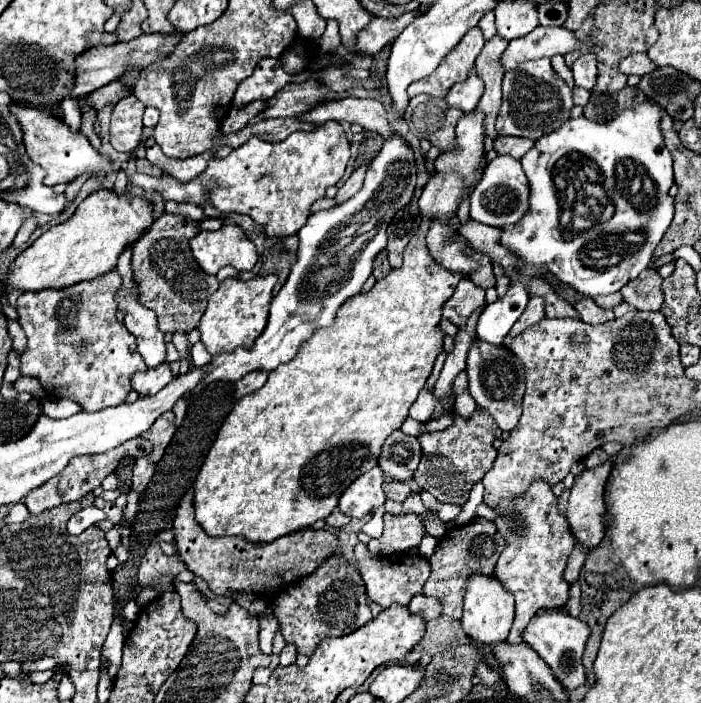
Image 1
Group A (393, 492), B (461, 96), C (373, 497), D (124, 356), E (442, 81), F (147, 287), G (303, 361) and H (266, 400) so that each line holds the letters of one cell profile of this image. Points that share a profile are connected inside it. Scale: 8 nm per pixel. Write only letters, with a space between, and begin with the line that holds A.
A
B
C
D
E
F
G H

